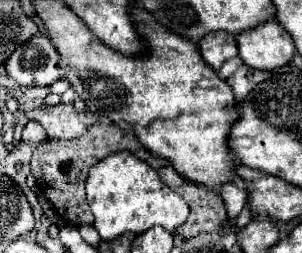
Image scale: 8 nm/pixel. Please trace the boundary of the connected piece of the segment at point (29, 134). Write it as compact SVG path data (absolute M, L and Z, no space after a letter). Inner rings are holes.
M36 123L36 127L26 125L26 129L24 129L24 133L22 133L22 139L24 139L28 145L32 145L32 143L42 143L42 141L46 139L46 131L44 131L44 127L42 127L40 123Z

